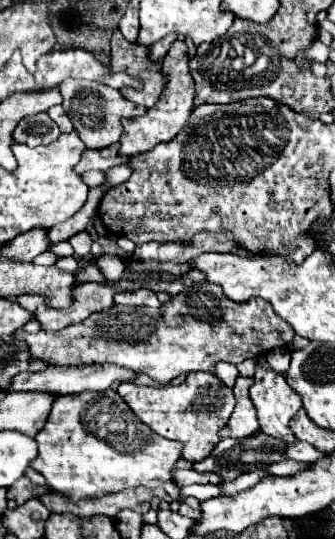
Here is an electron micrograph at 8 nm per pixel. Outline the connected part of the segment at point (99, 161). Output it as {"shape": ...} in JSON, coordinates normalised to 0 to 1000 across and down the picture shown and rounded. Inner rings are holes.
{"shape":[[[340,265],[334,273],[310,276],[257,276],[239,291],[239,302],[221,310],[227,321],[251,321],[269,314],[293,317],[322,317],[340,306],[370,306],[382,299],[376,288],[352,288],[352,269]]]}

